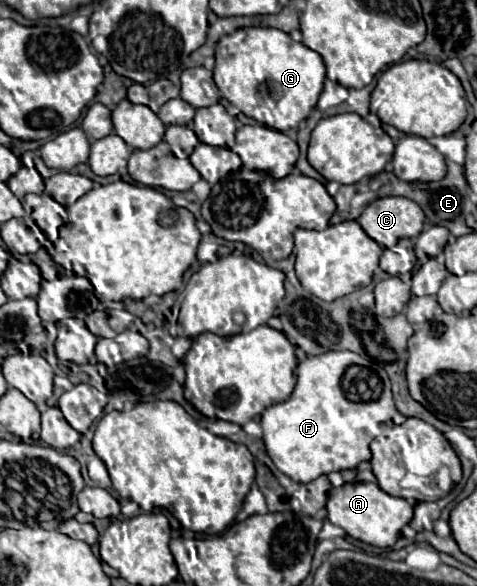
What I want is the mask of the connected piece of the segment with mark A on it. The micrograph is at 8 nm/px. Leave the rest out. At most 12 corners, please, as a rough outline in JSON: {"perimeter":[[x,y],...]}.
{"perimeter":[[371,482],[331,488],[327,518],[355,540],[393,546],[413,518]]}

